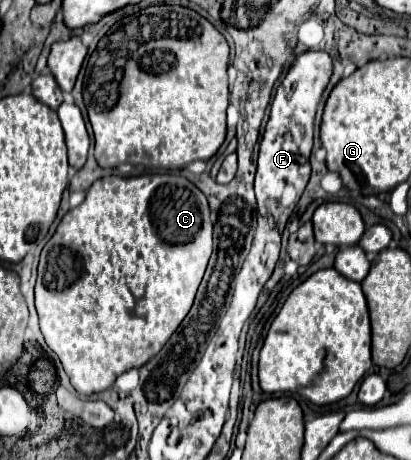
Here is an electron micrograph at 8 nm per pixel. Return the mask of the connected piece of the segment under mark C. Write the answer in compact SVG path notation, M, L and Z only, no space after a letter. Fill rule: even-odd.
M111 175L97 179L91 189L87 191L85 201L71 209L59 223L55 235L47 241L47 245L41 251L39 259L39 275L37 275L37 285L35 285L35 307L39 313L39 323L41 323L41 333L47 341L47 345L57 353L59 361L63 363L63 369L67 377L71 379L71 385L77 389L81 395L93 395L99 391L109 389L115 379L129 371L129 369L139 369L145 365L153 355L157 355L159 349L169 341L169 337L175 333L175 329L181 325L185 315L189 313L197 287L203 279L207 261L213 251L213 223L209 219L209 205L205 195L185 177L179 175L137 175L137 177L121 177L121 175Z

